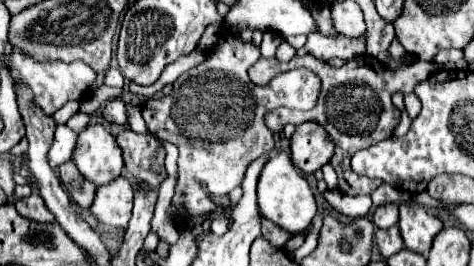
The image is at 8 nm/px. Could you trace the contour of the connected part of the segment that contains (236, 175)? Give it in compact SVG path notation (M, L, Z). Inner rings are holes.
M220 29L220 37L206 53L206 59L180 75L172 83L170 97L150 99L142 107L148 129L162 141L170 141L178 147L178 183L174 203L178 211L174 219L182 225L182 219L198 217L202 211L215 209L217 202L212 195L224 197L240 185L250 161L270 153L274 139L264 123L264 115L276 107L312 109L320 93L320 77L306 68L297 68L275 76L266 87L252 85L248 69L260 57L260 49L252 41Z

